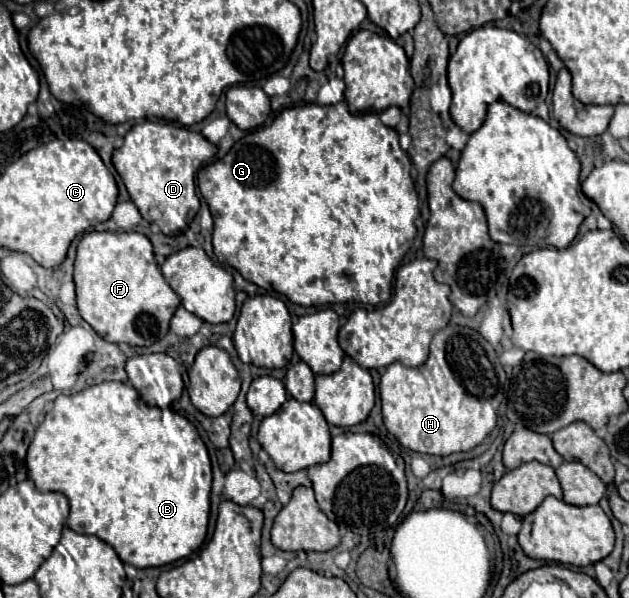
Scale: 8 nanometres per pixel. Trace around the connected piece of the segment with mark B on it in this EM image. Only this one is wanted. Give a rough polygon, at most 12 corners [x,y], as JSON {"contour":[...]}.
{"contour":[[127,382],[59,394],[27,450],[66,526],[135,568],[205,543],[197,429]]}

